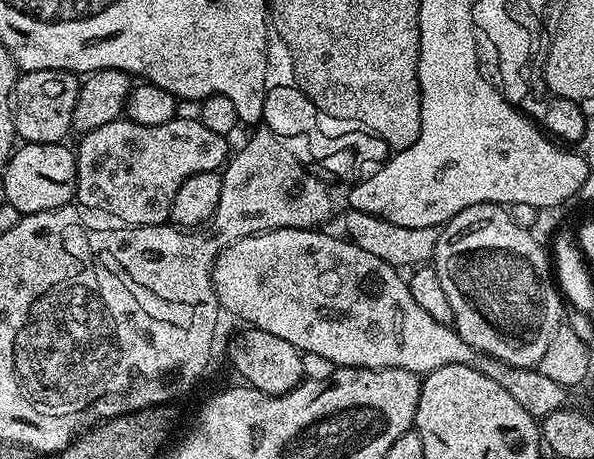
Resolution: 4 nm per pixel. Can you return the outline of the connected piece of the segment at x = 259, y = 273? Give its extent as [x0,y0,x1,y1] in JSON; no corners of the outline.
[211,228,568,419]

